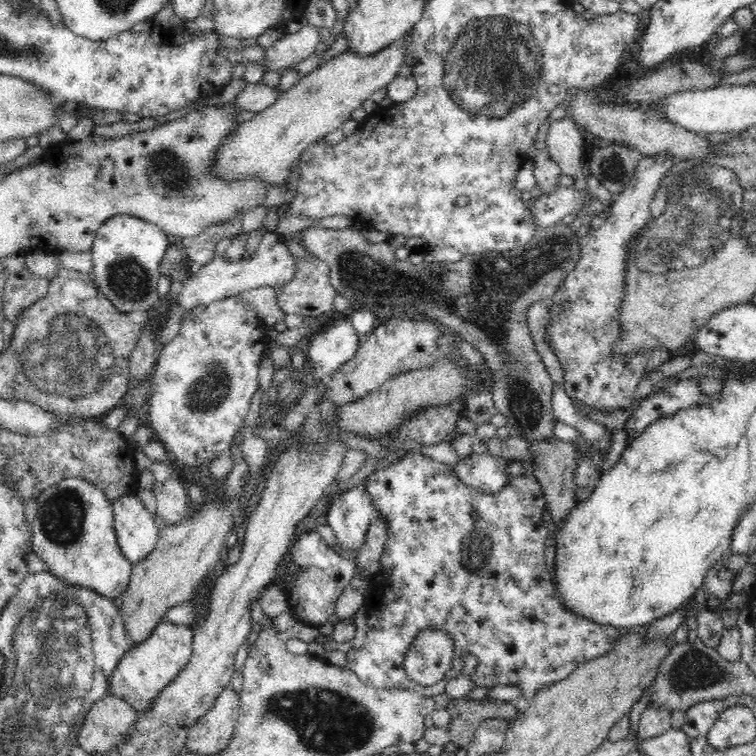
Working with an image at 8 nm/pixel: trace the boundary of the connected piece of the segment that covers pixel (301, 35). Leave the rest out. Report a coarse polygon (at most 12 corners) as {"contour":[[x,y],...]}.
{"contour":[[317,27],[284,32],[258,66],[282,73],[317,50]]}

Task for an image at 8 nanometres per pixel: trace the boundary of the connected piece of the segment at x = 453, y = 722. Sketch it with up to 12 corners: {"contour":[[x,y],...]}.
{"contour":[[486,697],[451,699],[447,730],[451,742],[467,749],[482,720],[510,721],[513,702]]}

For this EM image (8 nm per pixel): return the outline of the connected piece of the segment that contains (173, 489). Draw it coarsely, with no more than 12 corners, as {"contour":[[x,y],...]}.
{"contour":[[183,478],[155,481],[157,514],[168,525],[192,512]]}

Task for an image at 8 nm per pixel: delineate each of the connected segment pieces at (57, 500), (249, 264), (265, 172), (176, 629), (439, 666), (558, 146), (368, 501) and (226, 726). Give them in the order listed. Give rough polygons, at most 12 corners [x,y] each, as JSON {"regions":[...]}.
{"regions":[[[78,478],[37,498],[32,548],[66,584],[115,599],[133,564],[113,504]],[[264,233],[250,261],[216,254],[167,307],[190,313],[296,275],[280,236]],[[396,40],[348,49],[241,122],[217,148],[220,180],[282,187],[313,142],[404,64]],[[160,621],[110,676],[138,713],[189,664],[193,627]],[[422,630],[404,658],[407,676],[435,686],[452,667],[453,640]],[[565,116],[550,124],[547,155],[586,195],[583,130]],[[367,481],[330,498],[342,548],[362,546],[377,508]],[[228,686],[190,730],[185,752],[219,754],[232,741],[241,696]]]}

